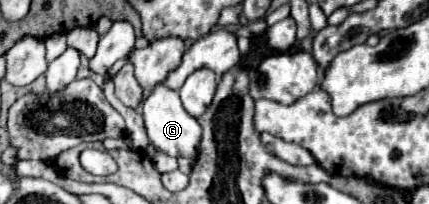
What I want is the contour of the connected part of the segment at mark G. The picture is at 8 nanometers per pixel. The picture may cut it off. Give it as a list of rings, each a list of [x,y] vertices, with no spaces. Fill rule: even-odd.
[[[165,83],[155,85],[155,89],[151,91],[151,95],[143,101],[143,123],[149,135],[149,141],[163,153],[179,157],[197,157],[197,147],[201,141],[201,125],[197,123],[195,117],[191,117],[179,99],[179,91],[169,89]]]

